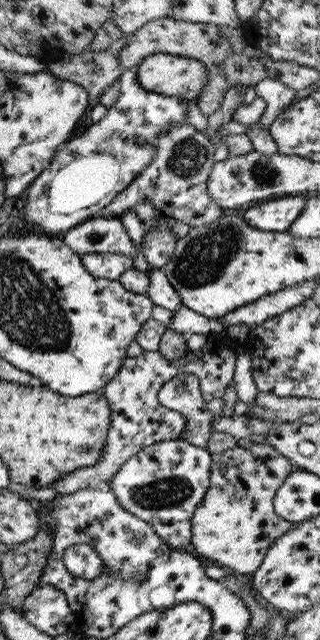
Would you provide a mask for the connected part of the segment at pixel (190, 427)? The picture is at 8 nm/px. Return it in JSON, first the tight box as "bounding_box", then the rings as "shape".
{"bounding_box":[157,373,218,448],"shape":[[[180,373],[168,380],[157,398],[164,407],[185,415],[184,431],[180,439],[198,448],[208,448],[212,424],[218,414],[212,413],[200,393],[199,380],[192,373]]]}

